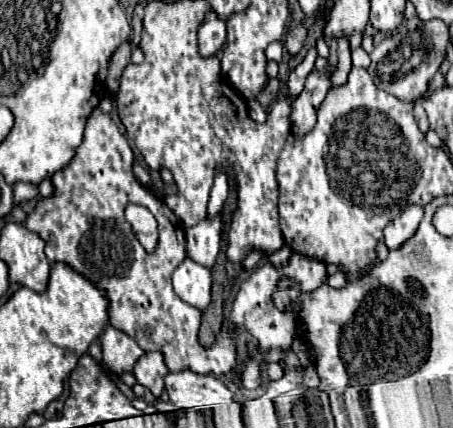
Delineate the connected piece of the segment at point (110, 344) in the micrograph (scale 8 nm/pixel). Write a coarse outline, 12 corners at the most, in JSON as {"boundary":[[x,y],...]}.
{"boundary":[[113,325],[101,335],[105,365],[121,375],[145,351]]}

